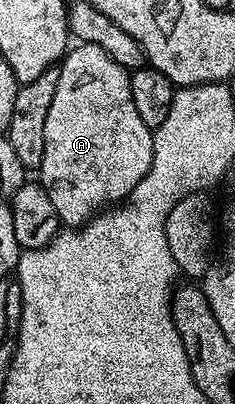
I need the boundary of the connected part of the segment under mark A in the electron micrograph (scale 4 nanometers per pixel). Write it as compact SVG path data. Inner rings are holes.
M77 43L62 58L59 66L59 86L55 88L51 110L47 112L39 182L45 188L47 197L51 197L51 205L55 205L55 213L61 218L62 224L69 229L80 229L94 215L128 200L151 169L155 135L150 127L143 125L143 117L139 117L139 109L135 109L130 72L107 57L99 45Z

